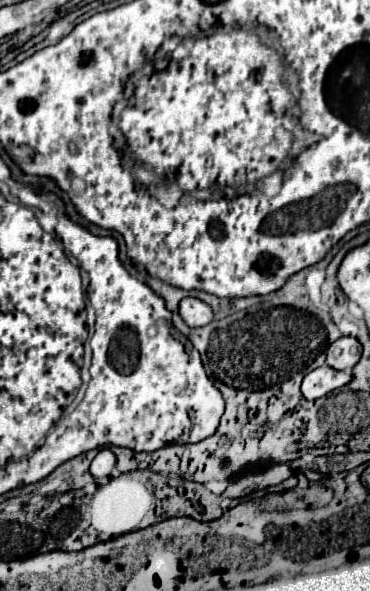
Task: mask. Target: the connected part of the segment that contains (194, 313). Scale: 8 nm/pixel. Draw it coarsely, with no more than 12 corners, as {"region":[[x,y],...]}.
{"region":[[196,297],[182,299],[178,311],[188,327],[208,325],[212,309]]}

